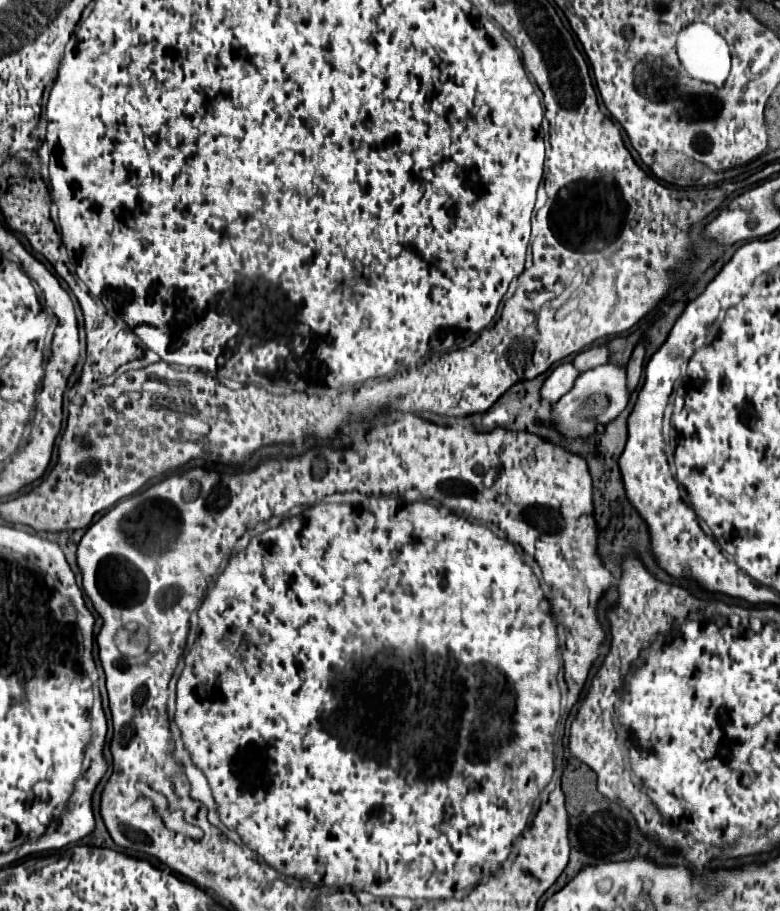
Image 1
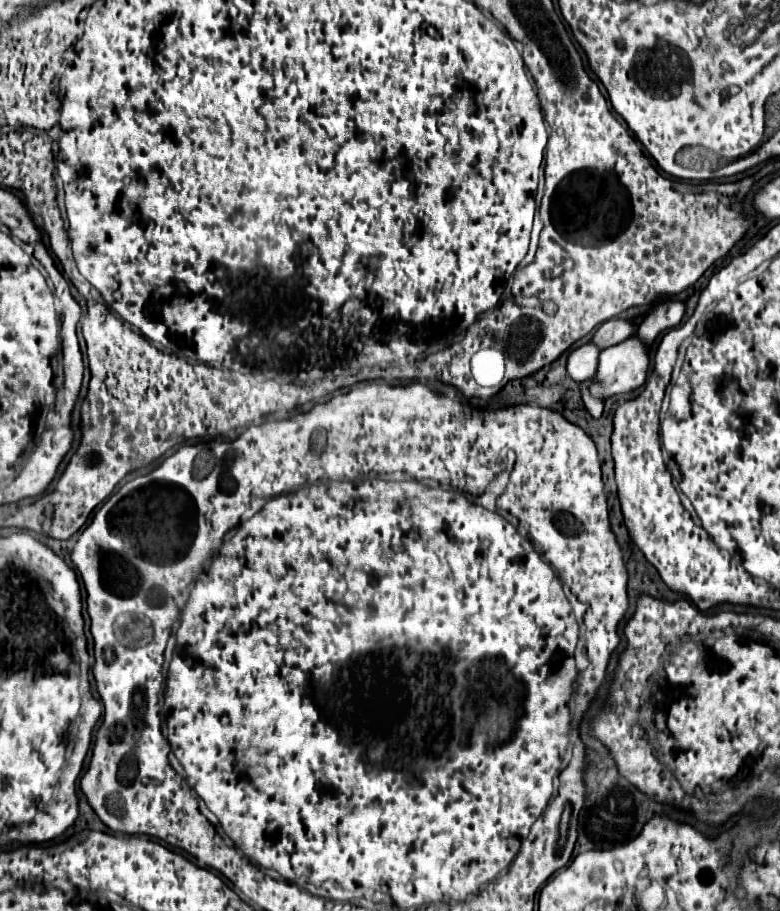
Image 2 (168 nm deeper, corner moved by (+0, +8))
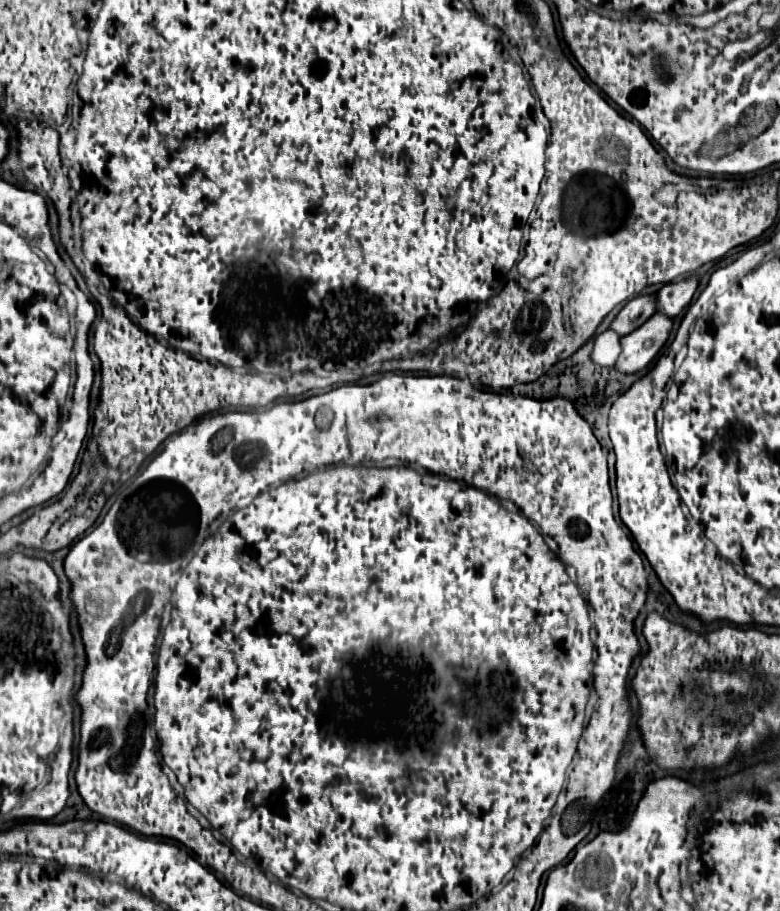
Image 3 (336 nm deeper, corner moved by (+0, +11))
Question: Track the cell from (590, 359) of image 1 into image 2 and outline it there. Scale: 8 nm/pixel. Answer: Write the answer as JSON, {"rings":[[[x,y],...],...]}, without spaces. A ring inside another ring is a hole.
{"rings":[[[609,320],[609,322],[601,324],[601,328],[593,334],[591,344],[605,350],[609,346],[615,346],[615,344],[627,340],[631,334],[633,334],[631,322],[627,322],[627,320]]]}

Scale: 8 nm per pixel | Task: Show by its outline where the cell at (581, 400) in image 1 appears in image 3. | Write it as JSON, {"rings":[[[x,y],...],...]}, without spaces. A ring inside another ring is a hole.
{"rings":[[[657,311],[641,327],[621,339],[623,351],[617,361],[621,373],[637,373],[649,365],[649,361],[667,343],[673,329],[673,319],[667,313]]]}

